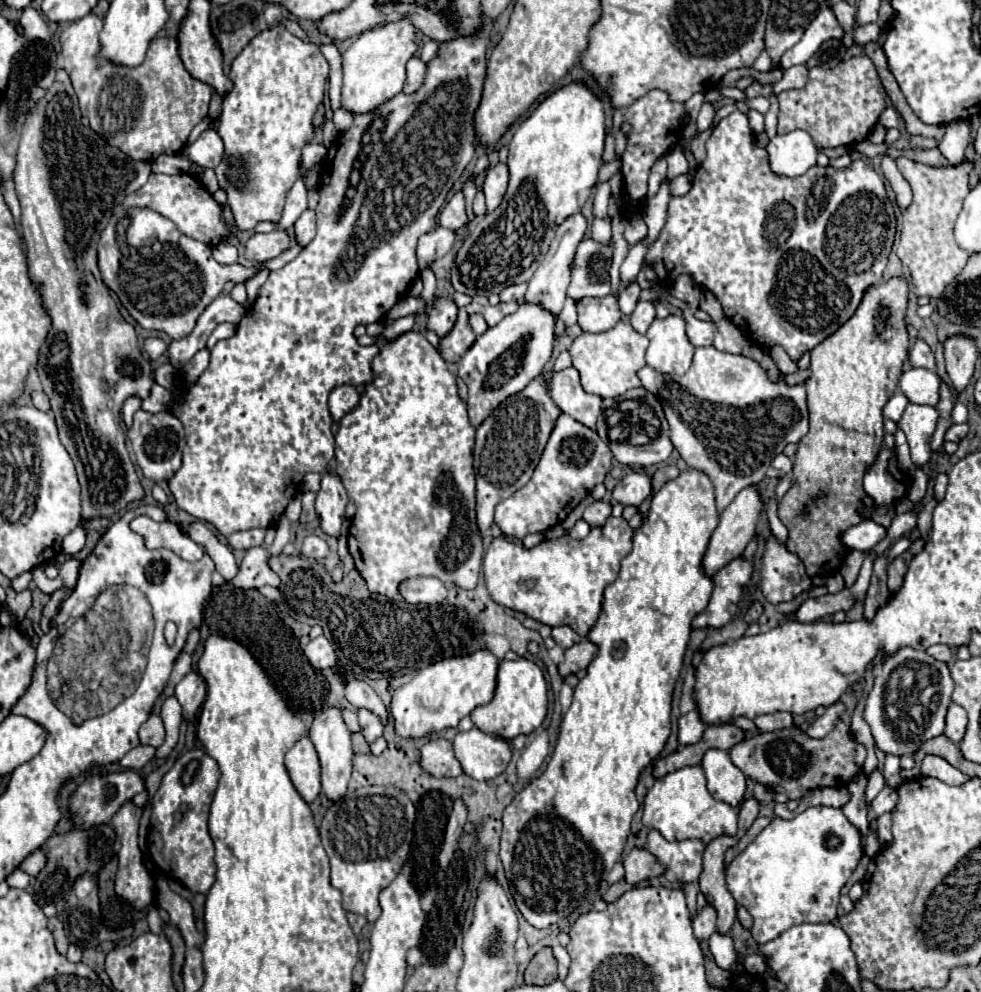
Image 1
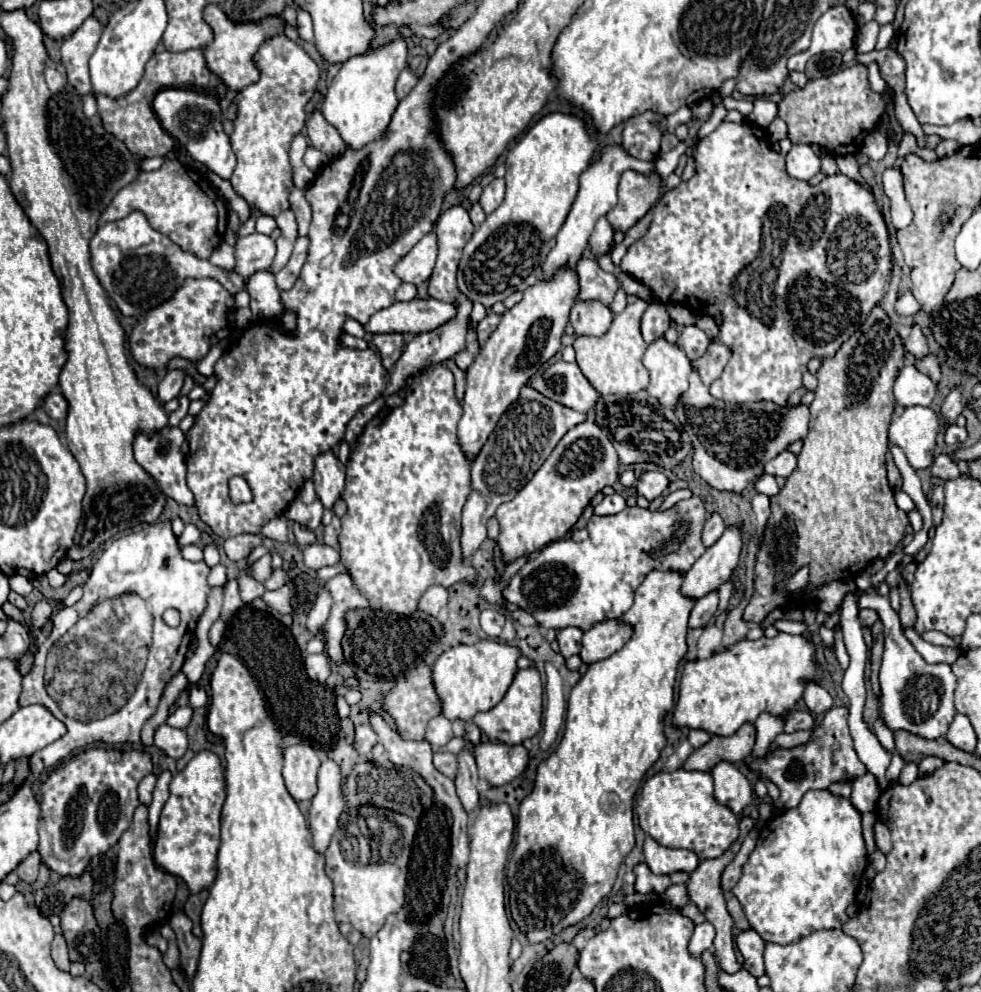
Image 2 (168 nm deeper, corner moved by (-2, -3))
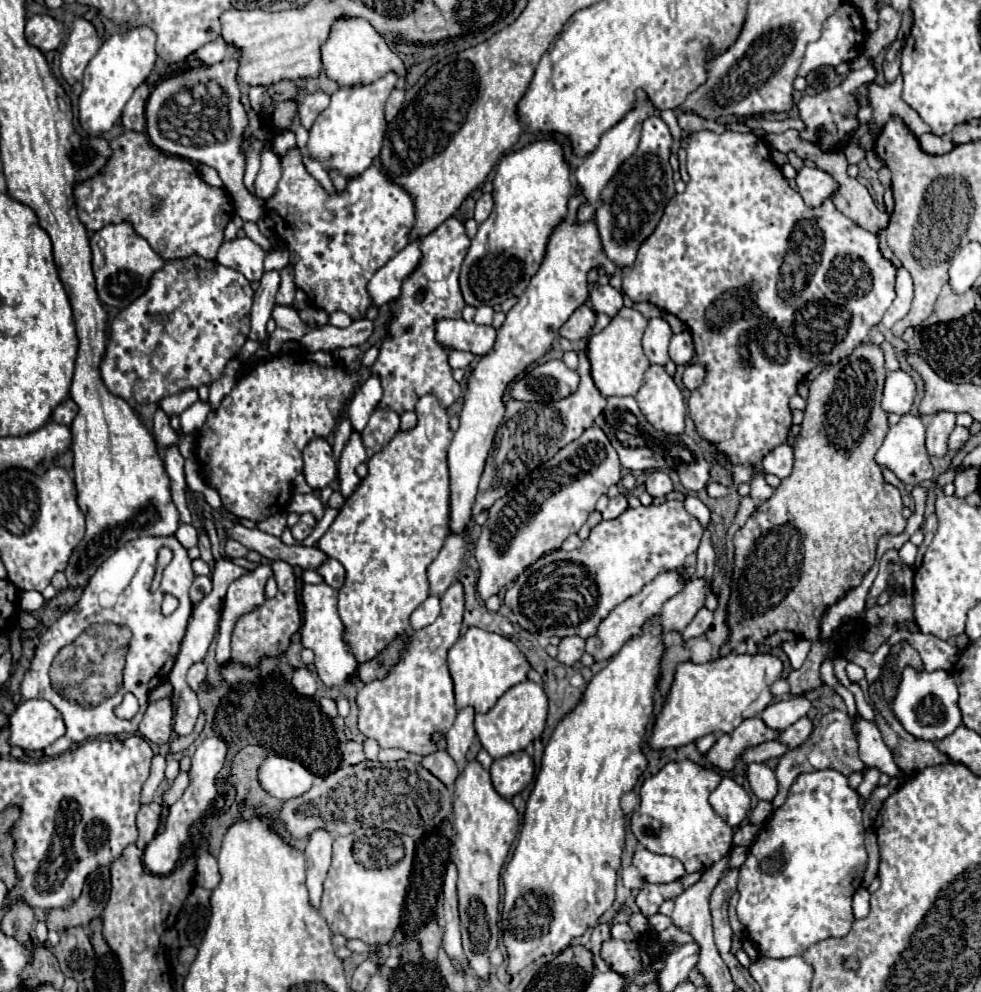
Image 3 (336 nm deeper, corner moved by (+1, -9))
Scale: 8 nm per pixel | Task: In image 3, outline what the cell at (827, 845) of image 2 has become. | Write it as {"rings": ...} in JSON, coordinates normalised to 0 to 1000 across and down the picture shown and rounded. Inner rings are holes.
{"rings":[[[840,775],[840,777],[828,777],[828,779],[818,779],[813,781],[813,785],[807,789],[807,793],[803,795],[803,803],[797,809],[797,814],[791,814],[785,828],[775,836],[771,850],[762,856],[762,866],[760,870],[754,874],[754,886],[752,886],[752,912],[750,912],[750,920],[754,930],[760,936],[762,947],[773,955],[773,961],[779,965],[787,965],[787,967],[797,967],[797,965],[809,965],[809,963],[818,963],[826,953],[846,947],[846,945],[862,945],[869,930],[873,928],[869,922],[869,902],[873,900],[873,896],[879,892],[879,884],[881,884],[881,876],[883,876],[883,854],[881,854],[881,832],[879,832],[879,807],[873,795],[869,795],[864,791],[864,783],[860,783],[858,779],[850,777],[850,775]]]}

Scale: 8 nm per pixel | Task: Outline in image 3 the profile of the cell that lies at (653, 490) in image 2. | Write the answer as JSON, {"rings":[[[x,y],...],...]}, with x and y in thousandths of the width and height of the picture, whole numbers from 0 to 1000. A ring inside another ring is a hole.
{"rings":[[[667,475],[659,483],[659,493],[665,501],[677,501],[685,495],[685,485],[677,475]]]}

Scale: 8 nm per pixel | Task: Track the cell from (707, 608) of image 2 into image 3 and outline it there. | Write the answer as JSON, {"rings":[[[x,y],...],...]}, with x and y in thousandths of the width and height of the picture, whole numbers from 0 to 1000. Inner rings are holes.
{"rings":[[[716,612],[709,622],[705,624],[705,628],[695,636],[695,642],[697,644],[705,644],[705,642],[714,642],[720,638],[720,634],[724,632],[726,628],[726,616],[722,616],[720,612]]]}

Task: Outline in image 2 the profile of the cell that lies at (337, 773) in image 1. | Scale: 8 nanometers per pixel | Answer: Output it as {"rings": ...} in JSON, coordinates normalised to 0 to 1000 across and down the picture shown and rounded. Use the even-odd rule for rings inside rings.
{"rings":[[[337,763],[325,773],[325,797],[319,803],[319,811],[315,816],[315,832],[319,840],[319,850],[325,860],[329,860],[337,848],[339,838],[344,836],[346,822],[352,818],[352,781],[346,769]]]}

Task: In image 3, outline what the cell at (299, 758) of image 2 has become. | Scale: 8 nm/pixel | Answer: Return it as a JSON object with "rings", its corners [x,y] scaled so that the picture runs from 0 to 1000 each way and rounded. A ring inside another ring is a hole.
{"rings":[[[275,761],[263,775],[261,785],[273,801],[294,807],[312,799],[318,793],[320,781],[298,765]]]}

